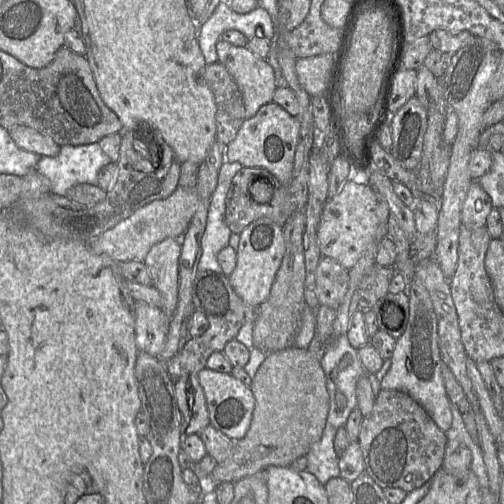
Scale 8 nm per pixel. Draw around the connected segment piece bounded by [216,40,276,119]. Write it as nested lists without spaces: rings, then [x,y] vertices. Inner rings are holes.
[[[219,40],[216,44],[218,62],[223,64],[236,82],[245,108],[245,118],[253,117],[259,108],[273,102],[276,89],[273,68],[246,46],[234,46]]]

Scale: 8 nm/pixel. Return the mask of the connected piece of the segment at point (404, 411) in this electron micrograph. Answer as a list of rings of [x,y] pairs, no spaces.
[[[382,389],[371,413],[363,417],[358,442],[365,472],[382,488],[400,488],[411,492],[431,480],[442,468],[447,435],[426,410],[408,393]]]

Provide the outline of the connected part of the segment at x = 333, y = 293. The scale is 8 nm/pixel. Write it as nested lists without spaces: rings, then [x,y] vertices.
[[[322,257],[316,269],[316,296],[320,305],[337,309],[349,284],[349,269],[335,260]]]

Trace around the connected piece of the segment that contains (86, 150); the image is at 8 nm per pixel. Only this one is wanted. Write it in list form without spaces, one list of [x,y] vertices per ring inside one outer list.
[[[92,143],[79,146],[61,146],[57,156],[41,156],[36,169],[50,181],[51,192],[66,196],[69,189],[77,184],[87,183],[98,186],[99,170],[111,162],[100,145]]]

